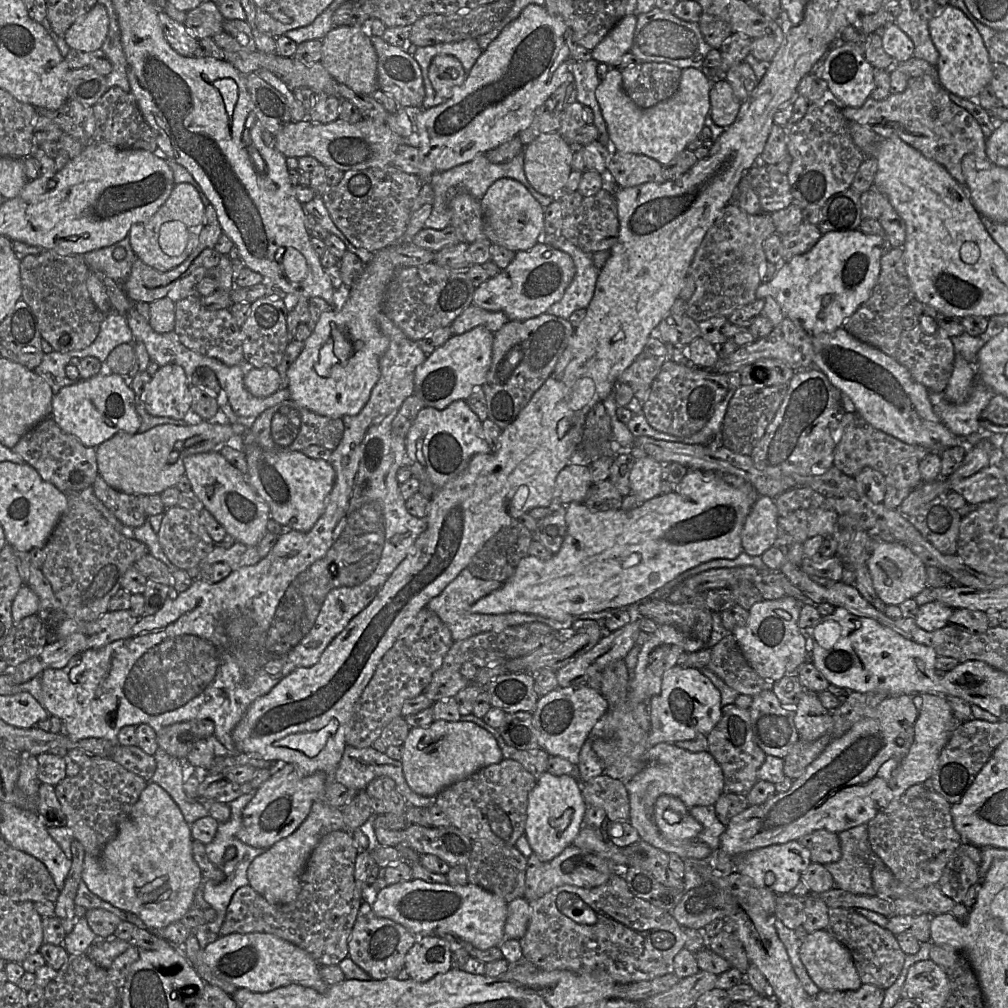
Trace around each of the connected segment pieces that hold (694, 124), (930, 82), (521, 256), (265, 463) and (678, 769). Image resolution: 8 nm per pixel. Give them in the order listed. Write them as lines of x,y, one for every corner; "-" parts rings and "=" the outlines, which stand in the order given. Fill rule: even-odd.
612,67
607,75
605,76
604,79
602,79
598,85
598,87
596,88
596,92
595,92
595,96
596,99
599,103
599,106
601,108
603,117
605,119
606,125
607,125
607,130
609,133
609,139
610,139
610,145
612,150
617,150
620,152
624,152
624,153
632,153
632,154
642,154
642,155
646,155
650,158
653,158
654,160
658,161
661,165
666,165
667,163
669,163
676,155
678,155
680,152
682,152
684,149
687,149
687,145
694,140
697,136
699,136
699,134
702,131
702,128
705,126
704,125
704,121
705,118
707,116
707,114
710,111
710,89
712,86
712,82
706,77
706,75
701,71
701,69
696,69
696,68
686,68
682,70
682,76
680,79
680,84
679,87
677,89
677,91
675,92
675,94
664,100
661,101
659,103
657,103
656,105
650,107
650,108
639,108
633,101
632,99
625,93
625,91
623,90
623,80
622,80
622,72
619,68
617,67
=
928,74
910,78
906,89
899,94
890,94
881,101
868,98
859,108
842,107
842,113
848,121
871,129
881,138
899,137
926,158
941,164
962,186
966,186
961,167
965,155
974,154
979,169
992,164
985,150
986,138
976,119
952,102
949,92
=
538,242
530,250
516,252
515,258
498,275
476,287
473,304
488,311
502,311
508,320
527,320
547,313
547,309
563,297
575,272
569,254
=
245,444
247,481
269,506
270,516
286,529
310,531
325,511
327,498
334,486
336,473
329,461
314,459
302,451
270,452
256,444
=
658,743
645,752
645,767
625,786
630,804
628,821
637,830
641,840
682,859
707,859
713,856
715,850
699,841
667,840
653,821
654,804
662,795
674,796
688,808
715,804
723,794
724,775
710,752
689,752
671,743

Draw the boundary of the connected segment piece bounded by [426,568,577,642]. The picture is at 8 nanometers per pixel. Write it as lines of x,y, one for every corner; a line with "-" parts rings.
465,568
453,581
446,586
446,588
438,596
431,599
426,607
435,612
443,621
443,623
449,628
454,642
467,639
480,633
489,631
499,632
511,626
531,622
541,622
547,624
555,630
569,629
572,622
577,619
577,617
568,619
552,619
520,612
510,612
503,614
481,614
471,612
471,606
477,600
498,589
501,585
502,582
499,581
483,580
474,577
468,568

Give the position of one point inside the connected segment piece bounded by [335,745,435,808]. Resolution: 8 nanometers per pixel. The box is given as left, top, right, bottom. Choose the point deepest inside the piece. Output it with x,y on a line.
358,766

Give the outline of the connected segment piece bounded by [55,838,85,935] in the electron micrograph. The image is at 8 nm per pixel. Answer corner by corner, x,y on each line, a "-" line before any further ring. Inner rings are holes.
73,839
71,844
72,865
65,880
64,888
60,891
55,903
55,916
59,918
66,934
68,935
75,926
75,896
80,881
84,864
85,850
82,844

